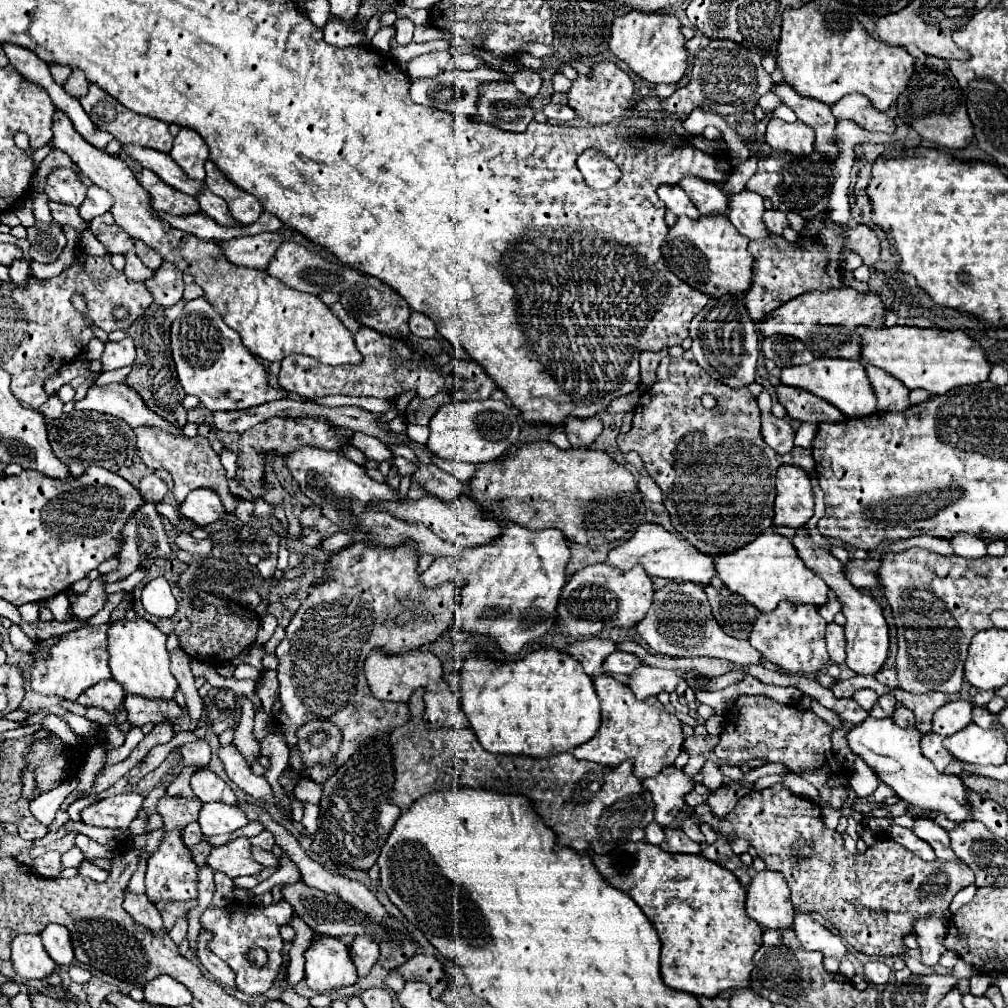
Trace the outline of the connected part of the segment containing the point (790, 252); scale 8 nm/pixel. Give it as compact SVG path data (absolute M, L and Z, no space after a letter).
M819 215L815 219L809 219L805 231L797 239L797 243L787 243L783 237L777 237L777 235L761 239L759 243L751 241L749 253L755 257L755 269L753 269L753 285L745 293L745 305L747 305L747 311L753 319L753 323L759 325L759 321L765 315L769 315L773 309L781 307L783 303L787 303L793 297L799 297L809 291L829 291L829 289L841 287L843 283L839 279L839 273L841 273L841 247L843 245L847 245L851 251L861 255L863 265L873 265L879 259L879 239L873 229L869 229L867 225L857 225L857 227L847 227L847 231L843 233L843 229L839 225L835 225L827 215Z

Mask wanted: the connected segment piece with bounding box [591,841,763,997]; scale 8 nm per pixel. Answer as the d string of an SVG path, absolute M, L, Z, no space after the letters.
M625 843L609 855L591 855L601 877L627 893L647 915L659 933L661 947L661 977L667 987L693 993L697 997L715 997L725 989L749 987L753 955L761 947L763 929L745 913L747 889L725 867L707 861L703 855L667 853L657 845Z

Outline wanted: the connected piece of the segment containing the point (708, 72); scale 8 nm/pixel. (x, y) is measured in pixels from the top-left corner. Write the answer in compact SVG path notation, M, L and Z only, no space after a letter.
M711 41L695 57L689 85L683 89L677 89L675 95L663 99L661 109L667 113L683 115L683 117L687 117L689 111L695 107L713 111L717 115L731 115L731 113L747 115L757 107L759 97L773 87L771 75L763 71L761 59L763 59L761 53L741 47L733 41Z

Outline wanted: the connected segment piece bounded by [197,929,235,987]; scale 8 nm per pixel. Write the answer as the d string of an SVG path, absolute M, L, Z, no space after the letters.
M201 929L201 931L199 931L199 937L197 937L197 957L199 957L201 965L203 965L215 979L219 979L221 983L235 987L235 973L233 973L233 969L231 969L223 959L219 959L215 953L209 951L209 947L207 947L209 939L211 939L211 933Z

